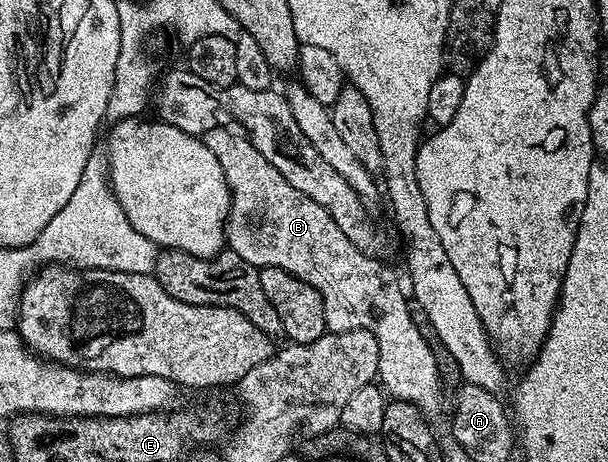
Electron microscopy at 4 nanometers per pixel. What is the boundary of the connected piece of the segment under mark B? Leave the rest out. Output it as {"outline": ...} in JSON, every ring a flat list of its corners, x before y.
{"outline":[[225,125,213,126,207,134,201,135,202,143,220,160,220,168,224,172,224,180,230,189,230,215,226,221,226,246,235,250,248,264,256,267,271,266,272,268,284,268,284,272,294,274,300,280,312,284,316,292,324,300,324,320,329,333,339,334,349,330,367,330,376,336,378,345,378,376,383,391,391,399,399,402,410,402,417,406,423,415,430,413,442,402,444,387,438,372,438,365,434,359,434,346,428,341,427,335,420,333,412,320,410,311,411,303,408,294,402,291,398,278,390,266,377,262,377,257,360,252,340,227,336,220,316,200,308,200,304,192,296,192,260,152,250,142,245,134,237,129,225,130]]}

